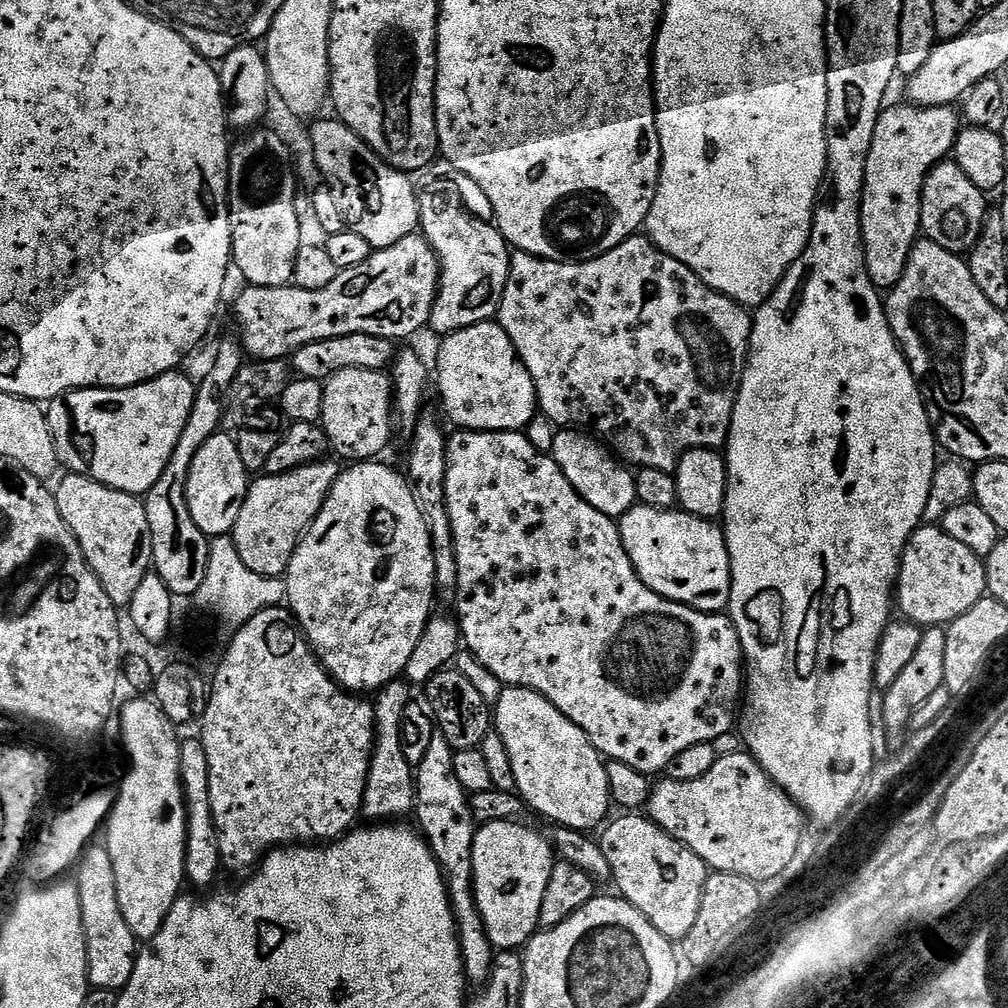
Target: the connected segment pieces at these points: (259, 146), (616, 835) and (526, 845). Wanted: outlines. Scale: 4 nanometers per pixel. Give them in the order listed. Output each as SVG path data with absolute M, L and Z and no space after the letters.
M252 130L244 136L240 141L231 145L228 153L228 213L230 213L230 222L232 223L232 259L234 261L235 271L240 271L242 275L248 279L247 283L254 288L283 288L293 283L292 275L294 274L294 266L298 258L298 250L300 249L299 238L299 210L296 206L296 198L298 195L298 185L296 180L295 166L292 163L292 156L285 143L277 137L276 134L267 130Z
M620 814L617 820L609 819L600 834L598 843L602 854L606 854L606 862L610 862L611 879L616 880L620 887L619 895L636 907L667 940L683 941L684 936L690 934L690 926L694 926L694 918L698 918L698 906L702 902L704 883L710 871L708 865L644 814Z
M516 820L490 822L477 827L472 850L472 890L493 949L520 950L540 928L542 894L554 863L549 837Z

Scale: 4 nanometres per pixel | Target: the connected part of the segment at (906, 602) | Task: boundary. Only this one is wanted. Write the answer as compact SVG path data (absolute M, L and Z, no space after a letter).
M921 526L908 539L904 548L904 556L900 560L900 575L896 577L894 589L894 600L898 605L898 612L901 612L905 621L921 626L947 626L957 620L970 606L974 606L984 599L988 591L988 575L984 569L985 561L962 546L950 534L944 532L940 526Z

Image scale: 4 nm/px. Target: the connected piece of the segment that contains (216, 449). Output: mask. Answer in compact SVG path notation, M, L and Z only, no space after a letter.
M217 434L210 437L194 454L194 462L188 471L188 505L190 518L198 525L198 530L209 538L227 536L232 531L234 522L238 522L238 514L242 511L242 502L248 493L250 474L242 462L242 454L238 454L238 446L230 435Z

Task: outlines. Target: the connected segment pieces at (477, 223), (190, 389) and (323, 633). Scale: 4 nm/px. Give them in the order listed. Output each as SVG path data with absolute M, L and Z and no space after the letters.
M436 180L433 184L426 185L419 193L419 197L420 228L424 237L436 249L442 269L440 287L428 319L430 328L437 332L437 337L443 338L463 328L491 321L500 311L500 299L508 281L508 271L512 261L508 241L504 239L504 235L495 223L488 221L487 224L486 221L479 220L478 217L468 213L463 194L448 180Z
M173 370L129 388L78 388L51 401L46 411L59 463L65 464L69 473L89 476L108 488L143 497L162 478L196 402L197 385L182 373Z
M356 462L341 471L322 506L322 510L316 515L316 519L312 521L308 531L300 537L300 544L296 547L296 553L292 555L286 573L288 583L286 604L292 615L295 616L300 631L303 632L304 637L311 644L312 651L315 652L321 664L332 675L332 679L341 688L353 694L379 693L380 689L385 688L391 680L398 680L403 677L406 666L410 662L410 654L414 654L414 646L418 646L428 621L434 615L432 592L434 596L437 591L432 535L424 517L424 511L418 506L416 496L412 492L411 483L401 473L400 477L390 465L376 463L380 462Z

